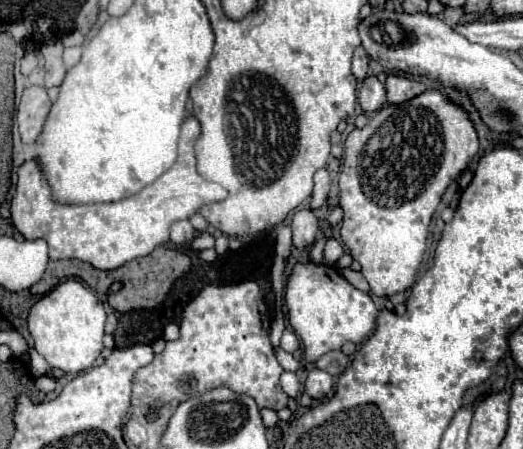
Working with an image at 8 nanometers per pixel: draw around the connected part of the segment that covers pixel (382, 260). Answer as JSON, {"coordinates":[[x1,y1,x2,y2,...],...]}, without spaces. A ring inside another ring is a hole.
{"coordinates":[[427,90,409,102,401,102,399,108,395,108,395,104,387,104,371,116,365,128,355,128,349,132,339,172,339,206,345,212,341,238,351,250,353,260,363,266,361,272,373,294,393,296,413,286,417,268,425,254,431,216,437,210,447,186,455,182,477,152,479,140,467,112,451,104,437,90]]}

